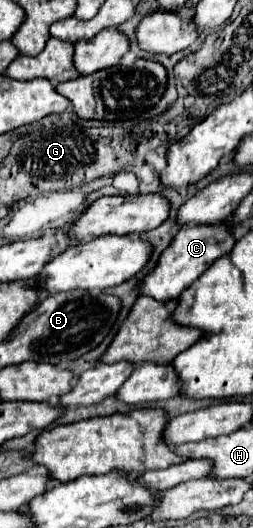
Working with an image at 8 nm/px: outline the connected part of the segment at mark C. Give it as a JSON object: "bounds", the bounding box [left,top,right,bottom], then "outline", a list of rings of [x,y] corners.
{"bounds":[142,223,236,301],"outline":[[[220,223],[220,227],[194,227],[194,225],[182,227],[174,237],[174,241],[170,243],[170,247],[162,253],[156,269],[144,279],[142,293],[158,301],[178,299],[180,293],[186,287],[190,287],[218,257],[228,255],[234,243],[236,243],[234,233],[228,229],[226,223]]]}

